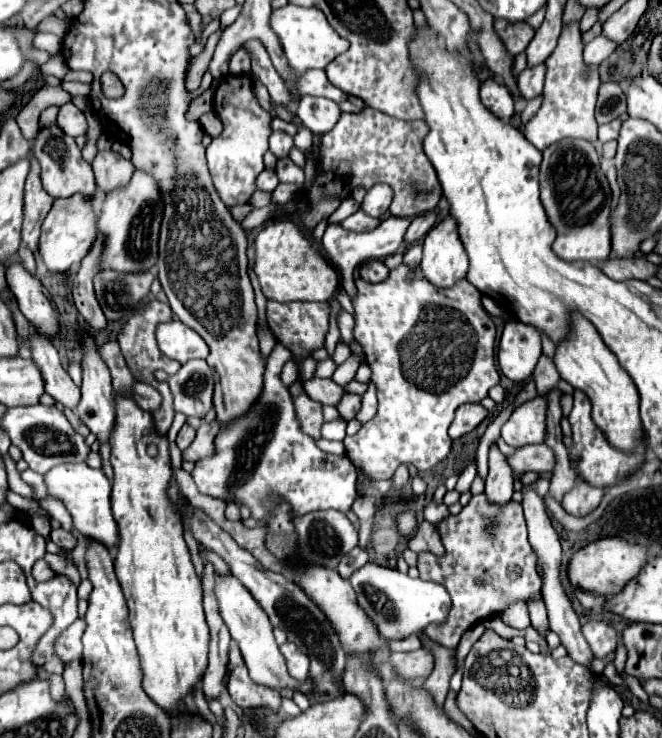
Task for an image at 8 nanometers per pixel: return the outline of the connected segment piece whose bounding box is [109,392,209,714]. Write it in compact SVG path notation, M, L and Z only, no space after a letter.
M115 392L113 402L115 402L115 424L113 424L113 432L111 432L111 440L109 442L111 442L111 466L113 466L113 472L115 472L115 480L113 480L113 492L111 492L111 506L113 506L113 516L115 516L115 522L117 522L117 528L119 528L119 544L117 544L117 550L115 550L113 564L115 564L115 574L117 574L119 582L121 582L121 588L123 588L123 594L125 594L127 606L129 606L129 620L131 620L131 626L133 626L133 636L135 636L135 642L137 642L139 658L141 658L141 670L145 674L145 678L143 678L143 690L149 694L149 698L155 704L161 704L163 710L169 710L171 714L175 714L177 702L181 702L201 682L201 676L207 670L209 626L205 622L205 612L203 612L203 590L201 590L201 580L199 580L199 576L195 572L195 566L191 562L191 552L189 552L189 548L187 548L187 544L183 540L183 524L181 524L181 518L179 518L177 504L171 502L169 496L167 496L169 480L171 480L169 440L167 440L167 436L157 434L157 428L153 424L151 412L141 410L131 396L121 394L121 392Z

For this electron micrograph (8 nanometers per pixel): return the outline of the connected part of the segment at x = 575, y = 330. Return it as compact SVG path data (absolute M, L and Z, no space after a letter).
M573 314L571 336L557 344L553 362L563 380L567 380L573 388L583 390L591 398L593 422L603 430L607 442L621 452L635 450L641 438L645 438L639 418L639 392L635 392L631 376L619 366L617 358L603 344L603 340L599 338L597 330L589 320L585 320L579 314Z

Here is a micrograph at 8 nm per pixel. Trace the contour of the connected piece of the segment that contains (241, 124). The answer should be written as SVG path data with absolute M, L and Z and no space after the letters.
M227 74L215 90L213 108L223 122L221 136L213 138L213 142L207 146L207 162L213 184L227 206L247 204L257 190L255 180L265 168L263 154L269 150L267 140L271 136L273 116L257 102L253 94L253 82L247 74Z

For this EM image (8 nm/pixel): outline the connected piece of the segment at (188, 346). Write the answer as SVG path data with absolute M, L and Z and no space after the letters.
M179 320L167 322L157 328L157 342L159 350L165 356L181 364L193 358L207 358L209 354L209 346L205 344L205 340L195 330L183 326L183 322Z

